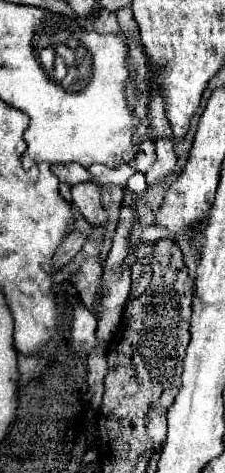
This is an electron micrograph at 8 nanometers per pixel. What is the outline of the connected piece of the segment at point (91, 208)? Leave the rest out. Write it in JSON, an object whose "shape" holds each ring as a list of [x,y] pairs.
{"shape":[[[85,182],[75,184],[71,188],[73,204],[79,208],[79,212],[87,218],[91,226],[105,224],[105,210],[101,206],[101,186],[97,182]]]}

